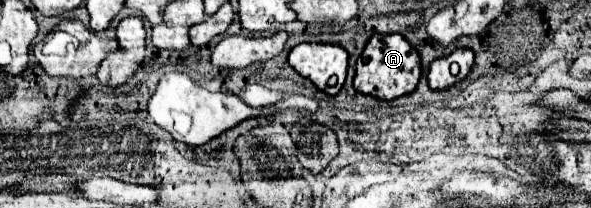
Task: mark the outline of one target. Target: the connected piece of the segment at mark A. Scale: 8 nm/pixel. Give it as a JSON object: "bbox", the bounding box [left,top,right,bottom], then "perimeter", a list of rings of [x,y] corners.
{"bbox":[354,34,420,100],"perimeter":[[[376,34],[376,36],[372,36],[372,40],[366,44],[362,56],[358,58],[354,88],[360,94],[368,94],[378,100],[394,100],[394,98],[414,92],[414,88],[418,86],[418,80],[420,80],[418,52],[400,34],[390,34],[390,36]]]}

